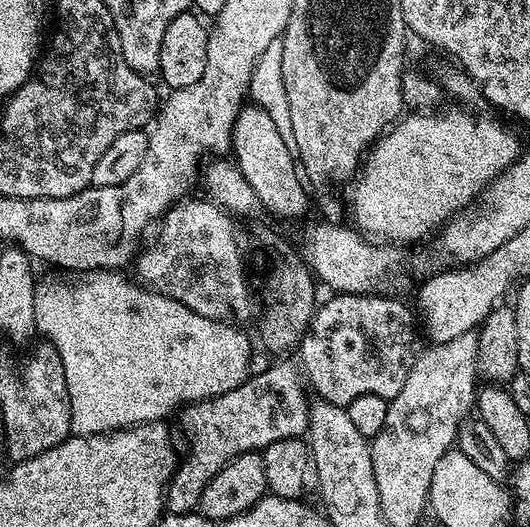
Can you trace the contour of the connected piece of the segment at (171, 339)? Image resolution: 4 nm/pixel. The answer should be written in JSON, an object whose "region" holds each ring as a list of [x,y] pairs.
{"region":[[[98,270],[86,273],[78,282],[45,282],[35,290],[35,324],[37,334],[50,342],[59,352],[63,364],[63,376],[67,380],[69,393],[69,407],[71,408],[71,431],[74,435],[109,434],[113,430],[125,430],[128,426],[138,426],[141,422],[160,422],[168,419],[169,410],[184,407],[191,402],[202,402],[205,398],[214,398],[223,392],[231,392],[231,388],[239,388],[251,376],[249,357],[253,350],[249,347],[249,338],[244,329],[224,322],[212,322],[199,312],[193,312],[179,300],[171,300],[167,296],[158,294],[156,290],[148,289],[138,284],[132,277],[124,278],[124,273],[116,270]]]}

